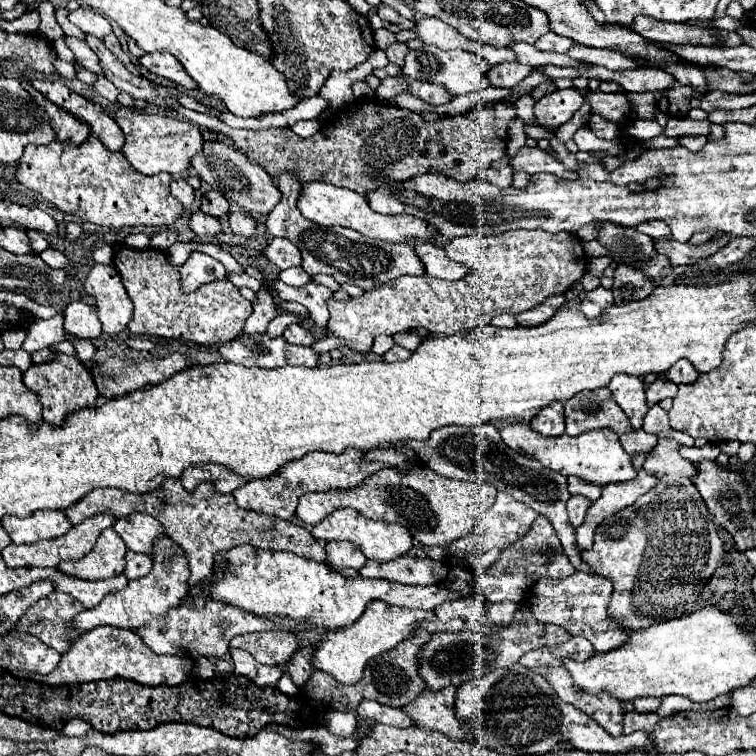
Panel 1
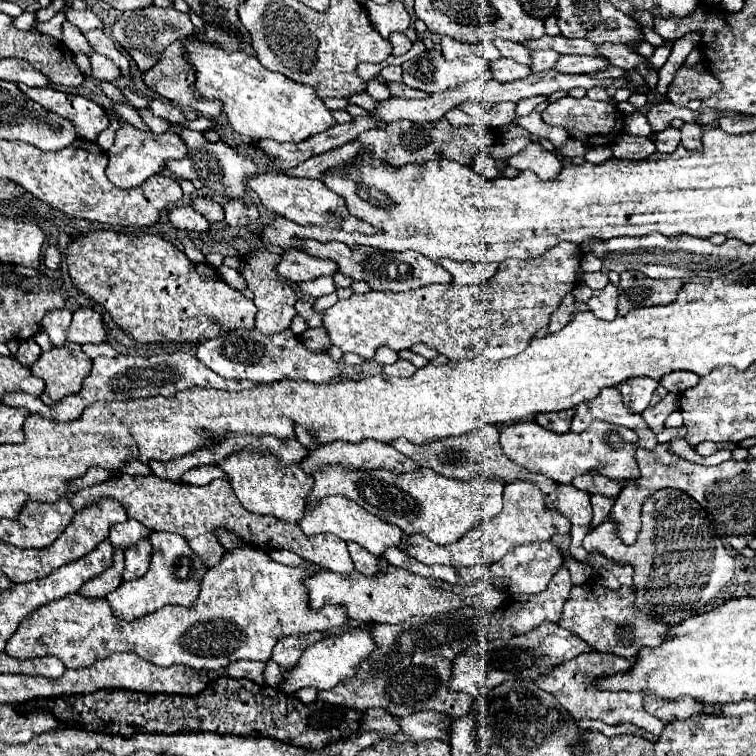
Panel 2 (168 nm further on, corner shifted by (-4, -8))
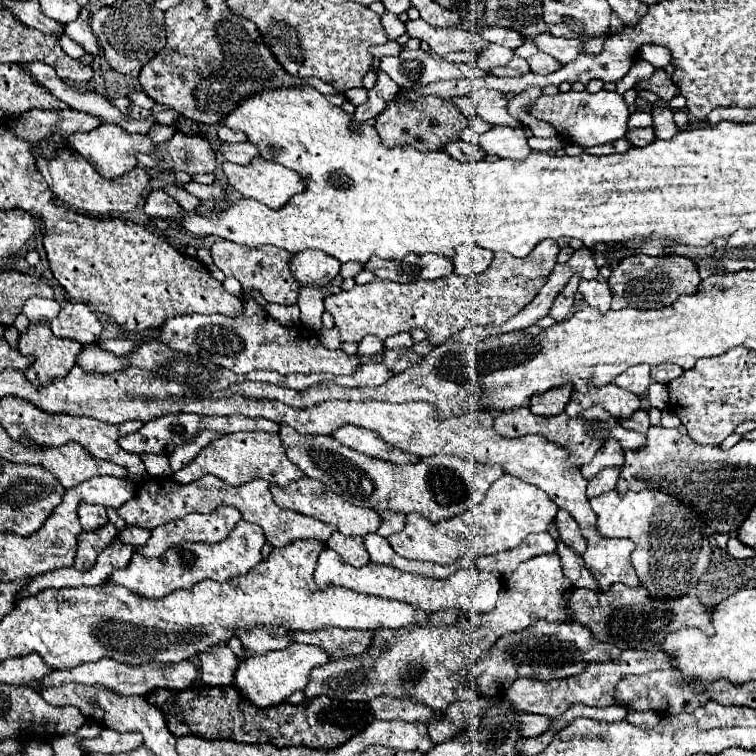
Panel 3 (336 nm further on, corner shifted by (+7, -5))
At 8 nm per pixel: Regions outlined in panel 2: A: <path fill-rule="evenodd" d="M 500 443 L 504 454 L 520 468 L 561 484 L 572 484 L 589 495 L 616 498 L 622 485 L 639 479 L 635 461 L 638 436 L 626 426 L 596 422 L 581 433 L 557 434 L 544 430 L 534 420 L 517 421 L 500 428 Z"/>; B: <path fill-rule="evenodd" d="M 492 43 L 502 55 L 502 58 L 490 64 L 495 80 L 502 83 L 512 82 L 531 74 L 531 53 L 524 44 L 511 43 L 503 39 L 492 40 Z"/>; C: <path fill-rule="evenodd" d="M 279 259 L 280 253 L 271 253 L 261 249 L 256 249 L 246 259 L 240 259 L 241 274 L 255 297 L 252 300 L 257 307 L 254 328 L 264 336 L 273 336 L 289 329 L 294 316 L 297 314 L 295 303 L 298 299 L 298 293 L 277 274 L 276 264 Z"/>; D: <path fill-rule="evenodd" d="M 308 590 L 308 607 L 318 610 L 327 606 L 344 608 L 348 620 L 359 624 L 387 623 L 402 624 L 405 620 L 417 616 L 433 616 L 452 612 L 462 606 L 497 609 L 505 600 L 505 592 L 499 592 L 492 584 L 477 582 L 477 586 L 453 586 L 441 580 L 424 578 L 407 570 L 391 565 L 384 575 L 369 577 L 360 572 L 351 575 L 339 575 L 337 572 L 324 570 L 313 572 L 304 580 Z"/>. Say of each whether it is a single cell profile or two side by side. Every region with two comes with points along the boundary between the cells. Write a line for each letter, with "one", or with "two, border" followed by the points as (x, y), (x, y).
A: two, border (572, 483), (571, 481), (577, 475), (595, 473), (606, 476), (621, 485)
B: two, border (502, 57), (504, 56), (529, 66)
C: one
D: one

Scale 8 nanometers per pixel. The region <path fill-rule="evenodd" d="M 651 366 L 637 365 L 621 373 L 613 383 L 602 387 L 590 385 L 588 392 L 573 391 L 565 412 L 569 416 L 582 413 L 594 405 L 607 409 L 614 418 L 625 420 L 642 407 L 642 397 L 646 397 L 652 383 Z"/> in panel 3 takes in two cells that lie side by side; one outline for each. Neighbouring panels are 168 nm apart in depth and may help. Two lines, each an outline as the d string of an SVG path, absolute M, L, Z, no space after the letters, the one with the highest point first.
M645 364L632 366L616 377L613 382L622 389L627 389L638 396L646 397L649 385L653 382L651 366Z
M613 382L602 387L590 385L588 392L573 391L570 401L565 407L565 412L569 416L575 416L582 413L583 409L600 405L603 409L607 409L614 418L625 420L641 409L642 403L641 396L622 389Z

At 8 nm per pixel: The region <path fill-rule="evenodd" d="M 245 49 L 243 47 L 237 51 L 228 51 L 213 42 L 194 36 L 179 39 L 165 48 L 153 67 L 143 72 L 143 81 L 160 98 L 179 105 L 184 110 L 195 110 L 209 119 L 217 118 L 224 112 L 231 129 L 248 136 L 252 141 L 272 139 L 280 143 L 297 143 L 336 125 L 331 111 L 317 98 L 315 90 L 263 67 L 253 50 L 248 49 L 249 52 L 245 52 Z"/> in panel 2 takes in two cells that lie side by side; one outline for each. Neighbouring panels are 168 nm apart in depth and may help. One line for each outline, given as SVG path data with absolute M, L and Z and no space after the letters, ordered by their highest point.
M194 36L182 39L182 45L183 57L189 63L192 71L195 71L195 89L198 91L198 95L206 100L219 102L222 112L227 115L231 129L238 134L248 136L252 141L272 139L280 143L297 143L336 125L331 111L320 98L317 98L315 90L299 82L294 82L279 72L263 67L253 50L248 49L249 52L245 52L246 48L243 47L237 51L228 51L213 42Z
M182 39L173 42L170 46L165 48L165 51L159 55L159 59L156 60L155 65L143 72L143 81L150 90L154 90L160 98L170 101L182 107L184 110L197 111L203 117L214 119L222 112L222 107L219 102L215 100L206 100L198 95L195 87L195 71L192 71L189 63L183 57L184 49L182 45Z

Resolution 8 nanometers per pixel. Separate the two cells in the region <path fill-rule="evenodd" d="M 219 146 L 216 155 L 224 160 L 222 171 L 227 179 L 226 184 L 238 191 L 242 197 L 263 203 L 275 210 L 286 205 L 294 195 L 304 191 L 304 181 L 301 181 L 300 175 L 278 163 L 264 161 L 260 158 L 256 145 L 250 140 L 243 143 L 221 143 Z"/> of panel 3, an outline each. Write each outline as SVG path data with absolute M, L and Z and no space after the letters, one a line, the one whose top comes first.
M250 140L243 143L221 143L216 155L237 165L246 165L254 158L260 158L259 150Z
M254 158L246 165L237 165L224 160L222 171L227 179L226 184L238 191L242 197L263 203L274 210L286 205L294 195L302 193L305 189L304 181L301 181L300 175L286 169L283 165L270 163L262 158Z

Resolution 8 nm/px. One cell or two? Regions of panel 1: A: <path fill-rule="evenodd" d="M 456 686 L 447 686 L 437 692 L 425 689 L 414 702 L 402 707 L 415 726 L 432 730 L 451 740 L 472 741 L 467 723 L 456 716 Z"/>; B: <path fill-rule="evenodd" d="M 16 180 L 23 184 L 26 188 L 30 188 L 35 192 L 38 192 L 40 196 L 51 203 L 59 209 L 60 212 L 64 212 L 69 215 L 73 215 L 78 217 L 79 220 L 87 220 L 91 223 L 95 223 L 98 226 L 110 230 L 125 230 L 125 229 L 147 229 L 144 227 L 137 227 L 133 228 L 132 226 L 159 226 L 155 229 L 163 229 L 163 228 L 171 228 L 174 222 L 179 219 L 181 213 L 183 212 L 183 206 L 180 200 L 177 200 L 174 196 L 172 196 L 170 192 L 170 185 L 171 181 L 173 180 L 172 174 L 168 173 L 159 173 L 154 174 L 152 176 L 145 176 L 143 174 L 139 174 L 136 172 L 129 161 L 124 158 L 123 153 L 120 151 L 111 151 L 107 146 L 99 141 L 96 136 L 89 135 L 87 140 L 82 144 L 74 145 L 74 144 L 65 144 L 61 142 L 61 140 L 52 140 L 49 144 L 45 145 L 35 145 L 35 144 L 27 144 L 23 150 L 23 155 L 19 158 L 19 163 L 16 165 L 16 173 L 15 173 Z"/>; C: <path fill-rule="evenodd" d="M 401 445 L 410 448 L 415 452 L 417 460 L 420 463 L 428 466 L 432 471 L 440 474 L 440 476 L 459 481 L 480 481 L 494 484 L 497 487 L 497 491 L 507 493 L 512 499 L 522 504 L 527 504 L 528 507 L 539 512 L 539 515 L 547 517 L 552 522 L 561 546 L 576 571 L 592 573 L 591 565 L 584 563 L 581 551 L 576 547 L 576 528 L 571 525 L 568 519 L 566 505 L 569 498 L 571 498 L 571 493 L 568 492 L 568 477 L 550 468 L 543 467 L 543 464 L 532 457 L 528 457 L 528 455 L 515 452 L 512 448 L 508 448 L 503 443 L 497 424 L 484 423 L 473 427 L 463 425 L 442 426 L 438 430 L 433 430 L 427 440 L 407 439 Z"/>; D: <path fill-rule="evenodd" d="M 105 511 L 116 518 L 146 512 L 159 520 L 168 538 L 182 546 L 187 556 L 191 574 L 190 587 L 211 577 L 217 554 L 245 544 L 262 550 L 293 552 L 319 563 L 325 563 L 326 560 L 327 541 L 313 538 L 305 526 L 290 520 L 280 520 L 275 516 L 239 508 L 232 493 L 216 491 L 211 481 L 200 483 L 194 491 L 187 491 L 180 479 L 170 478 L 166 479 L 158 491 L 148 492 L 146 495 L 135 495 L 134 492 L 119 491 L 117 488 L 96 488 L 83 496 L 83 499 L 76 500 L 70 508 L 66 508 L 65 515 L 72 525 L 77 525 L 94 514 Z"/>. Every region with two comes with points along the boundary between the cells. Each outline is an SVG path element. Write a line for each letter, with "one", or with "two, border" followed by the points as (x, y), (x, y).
A: one
B: one
C: one
D: one

